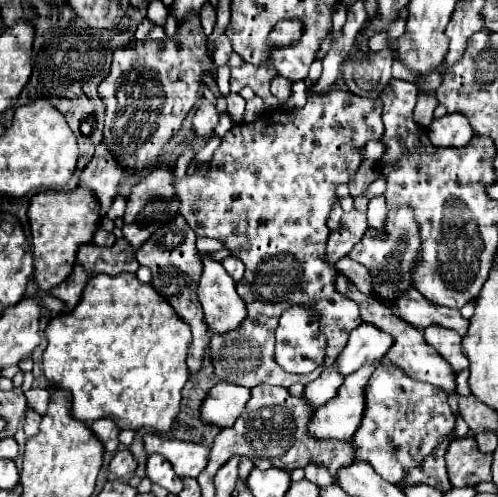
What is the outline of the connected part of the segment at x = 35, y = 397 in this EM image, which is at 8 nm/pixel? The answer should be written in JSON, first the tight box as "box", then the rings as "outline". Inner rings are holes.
{"box":[23,388,49,414],"outline":[[[31,388],[31,390],[23,392],[23,394],[27,398],[27,406],[29,408],[33,408],[39,414],[45,414],[47,404],[49,404],[49,392],[47,390],[43,390],[43,388]]]}

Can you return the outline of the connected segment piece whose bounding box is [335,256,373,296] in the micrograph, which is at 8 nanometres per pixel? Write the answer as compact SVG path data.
M343 256L341 260L337 260L335 268L337 268L337 272L339 272L341 276L345 276L351 284L355 284L361 292L373 296L373 290L371 290L371 282L373 282L373 280L371 280L371 276L367 274L367 270L365 270L359 262L349 260L347 256Z

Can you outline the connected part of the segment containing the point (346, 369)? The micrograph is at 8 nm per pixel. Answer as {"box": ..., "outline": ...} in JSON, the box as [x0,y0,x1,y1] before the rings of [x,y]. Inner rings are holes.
{"box":[337,324,393,376],"outline":[[[361,324],[351,332],[345,350],[337,358],[337,366],[341,374],[347,376],[359,366],[381,360],[391,346],[393,346],[391,334],[385,334],[373,324]]]}

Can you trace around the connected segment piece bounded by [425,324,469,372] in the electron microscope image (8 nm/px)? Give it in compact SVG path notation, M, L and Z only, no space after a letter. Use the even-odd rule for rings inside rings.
M433 324L429 326L429 330L425 330L425 340L451 364L455 372L461 372L469 366L465 354L461 352L461 336L457 332Z

